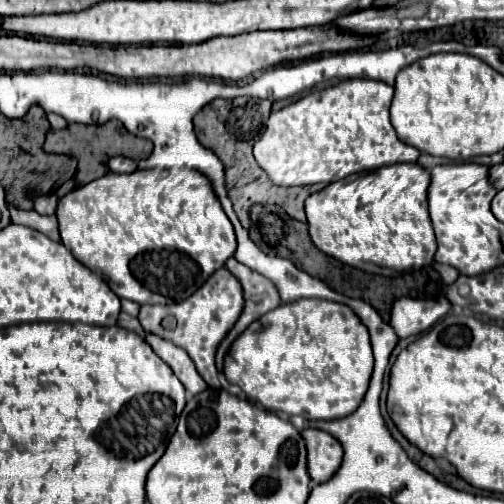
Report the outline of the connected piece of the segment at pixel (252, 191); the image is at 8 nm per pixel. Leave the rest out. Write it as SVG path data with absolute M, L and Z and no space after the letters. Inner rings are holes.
M234 98L234 100L212 100L206 104L196 116L194 116L194 130L206 148L210 148L224 164L226 170L226 188L228 196L234 204L234 212L238 214L244 228L250 228L250 206L252 204L278 204L286 210L288 216L306 222L304 212L304 200L322 188L322 184L316 186L296 186L296 188L280 188L272 184L272 180L266 176L266 172L258 166L258 162L252 156L252 144L256 138L264 132L266 120L270 116L270 100L254 100L254 98Z

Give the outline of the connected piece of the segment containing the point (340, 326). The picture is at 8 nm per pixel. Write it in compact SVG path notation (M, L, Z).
M302 298L282 304L250 324L232 344L224 358L224 376L238 384L248 398L256 398L262 408L292 416L296 428L306 420L344 418L366 394L374 368L368 328L352 308Z

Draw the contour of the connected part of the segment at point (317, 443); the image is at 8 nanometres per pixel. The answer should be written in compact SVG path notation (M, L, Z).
M308 428L302 432L308 448L308 472L314 484L322 484L334 476L342 464L342 444L328 432Z

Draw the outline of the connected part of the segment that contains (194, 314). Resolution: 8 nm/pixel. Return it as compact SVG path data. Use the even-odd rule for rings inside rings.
M220 268L188 300L182 300L182 302L170 304L170 306L160 306L160 304L158 306L154 306L154 304L140 306L138 320L146 332L158 334L158 336L174 342L176 346L184 348L190 354L190 358L194 360L194 364L196 364L200 376L206 380L206 384L210 388L220 388L220 378L218 378L218 370L214 364L214 356L216 356L218 344L224 340L226 332L230 332L230 328L234 326L234 320L238 320L238 312L242 312L242 286L238 284L238 280L234 280L234 276L230 276L230 272L226 272L226 268ZM166 316L176 318L174 330L168 330L162 326L162 320Z

